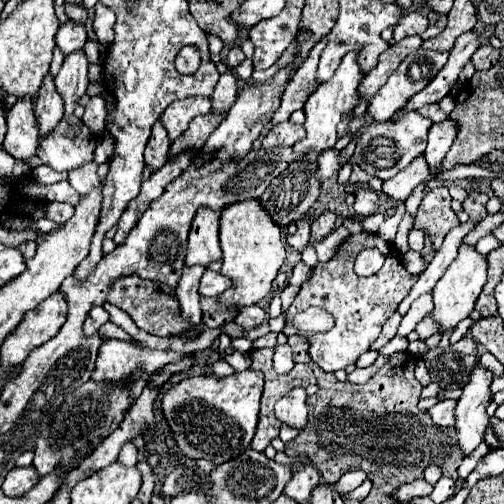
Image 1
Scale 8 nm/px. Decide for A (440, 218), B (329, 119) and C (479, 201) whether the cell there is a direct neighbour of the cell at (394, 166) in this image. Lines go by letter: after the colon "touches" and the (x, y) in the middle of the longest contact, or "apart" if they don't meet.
A: apart
B: apart
C: apart

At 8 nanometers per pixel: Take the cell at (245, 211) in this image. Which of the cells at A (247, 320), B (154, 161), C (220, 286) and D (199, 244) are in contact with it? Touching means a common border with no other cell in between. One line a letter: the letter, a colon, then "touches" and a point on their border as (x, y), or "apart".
A: touches (248, 305)
B: apart
C: touches (227, 278)
D: touches (218, 235)

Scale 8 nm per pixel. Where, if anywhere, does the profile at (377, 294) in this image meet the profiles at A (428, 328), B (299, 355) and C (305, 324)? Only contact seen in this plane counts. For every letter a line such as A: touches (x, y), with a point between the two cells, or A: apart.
A: apart
B: touches (308, 343)
C: touches (313, 332)

